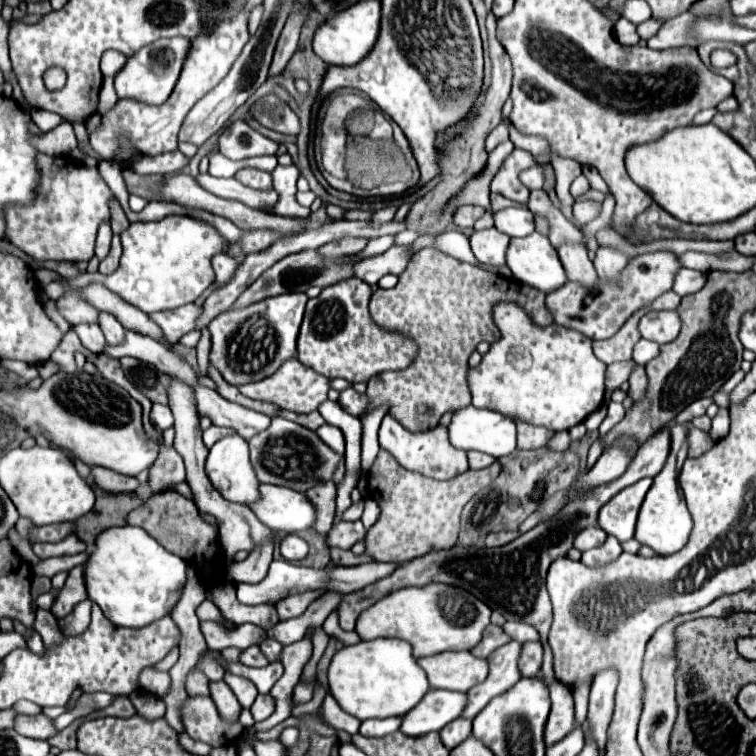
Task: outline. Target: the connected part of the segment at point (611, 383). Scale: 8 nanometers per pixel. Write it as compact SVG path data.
M632 360L630 362L618 362L618 364L608 364L606 368L606 388L608 390L616 390L616 388L620 388L620 384L622 382L626 382L628 380L628 376L630 376L630 370L632 370Z

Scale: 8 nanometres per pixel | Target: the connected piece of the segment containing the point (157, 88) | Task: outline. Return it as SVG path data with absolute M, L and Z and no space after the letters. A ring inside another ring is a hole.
M162 38L138 50L134 56L126 60L124 68L116 74L114 88L116 88L118 98L132 98L150 106L164 104L178 80L188 48L190 48L190 42L184 38Z

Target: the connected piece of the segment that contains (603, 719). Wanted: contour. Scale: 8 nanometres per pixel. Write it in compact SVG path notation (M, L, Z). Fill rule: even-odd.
M604 670L596 676L590 690L590 706L588 706L588 724L590 736L598 746L598 752L604 752L606 746L606 728L614 710L614 692L616 692L616 670Z

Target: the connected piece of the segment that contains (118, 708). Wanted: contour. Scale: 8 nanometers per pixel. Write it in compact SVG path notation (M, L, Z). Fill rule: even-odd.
M116 696L112 700L112 704L102 710L102 716L116 716L116 718L130 718L134 714L136 714L136 710L134 710L132 702L124 696Z

